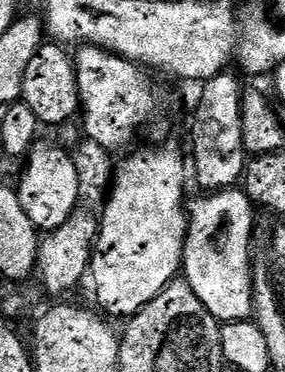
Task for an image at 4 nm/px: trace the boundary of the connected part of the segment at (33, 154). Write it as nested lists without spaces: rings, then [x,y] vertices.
[[[39,139],[31,146],[24,164],[26,170],[23,171],[22,178],[16,181],[20,207],[24,207],[35,229],[49,231],[60,227],[80,205],[80,181],[77,179],[73,156],[69,152],[66,154],[60,146]]]

